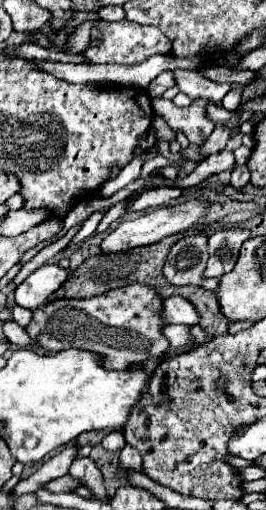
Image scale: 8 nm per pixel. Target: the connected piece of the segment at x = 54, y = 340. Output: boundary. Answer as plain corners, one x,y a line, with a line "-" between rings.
139,283
91,299
53,299
33,311
33,319
25,331
45,351
85,349
109,359
107,367
111,369
127,369
133,363
143,365
149,357
161,357
169,349
167,339
159,331
163,327
159,303
161,297
151,287

